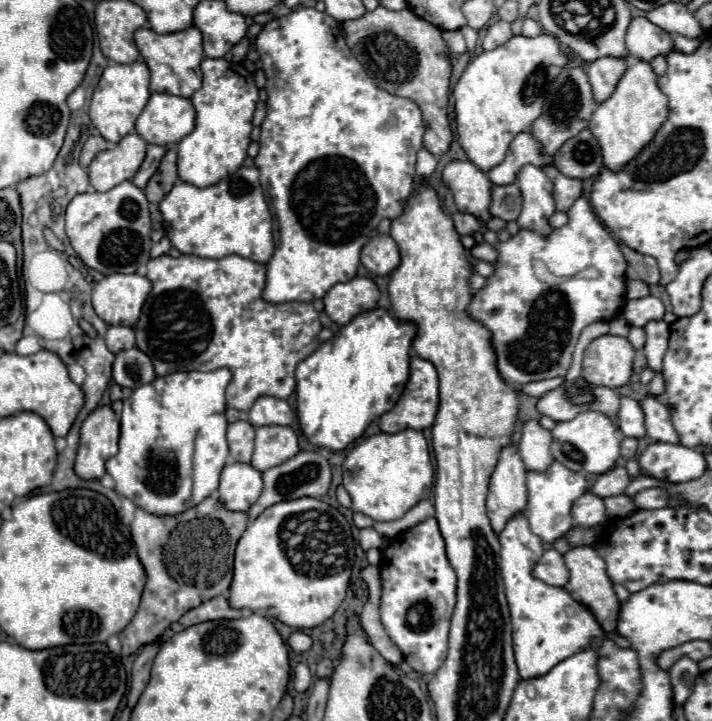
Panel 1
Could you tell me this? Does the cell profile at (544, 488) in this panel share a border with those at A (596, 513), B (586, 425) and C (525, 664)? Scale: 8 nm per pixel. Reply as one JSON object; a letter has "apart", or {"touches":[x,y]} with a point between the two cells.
{"A":{"touches":[572,506]},"B":{"touches":[568,467]},"C":{"touches":[532,530]}}

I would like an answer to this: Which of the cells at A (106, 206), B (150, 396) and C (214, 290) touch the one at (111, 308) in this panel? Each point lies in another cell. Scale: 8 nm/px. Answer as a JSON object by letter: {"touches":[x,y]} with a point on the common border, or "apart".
{"A":{"touches":[122,273]},"B":"apart","C":{"touches":[146,298]}}

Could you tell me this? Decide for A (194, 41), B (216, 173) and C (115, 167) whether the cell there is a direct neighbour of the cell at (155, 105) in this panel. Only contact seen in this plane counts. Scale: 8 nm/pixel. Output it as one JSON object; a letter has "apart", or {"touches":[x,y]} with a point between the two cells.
{"A":{"touches":[171,93]},"B":{"touches":[194,121]},"C":{"touches":[140,136]}}

